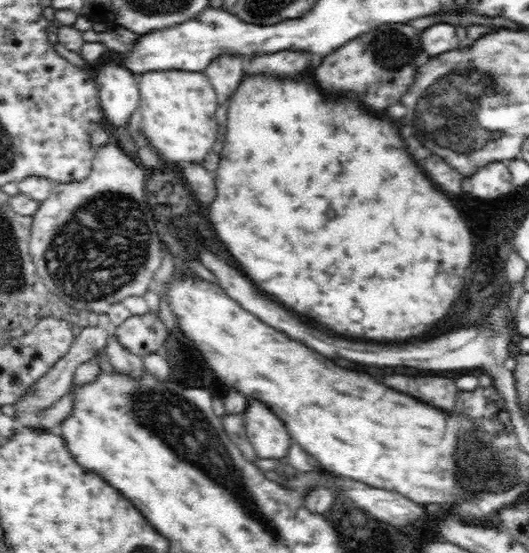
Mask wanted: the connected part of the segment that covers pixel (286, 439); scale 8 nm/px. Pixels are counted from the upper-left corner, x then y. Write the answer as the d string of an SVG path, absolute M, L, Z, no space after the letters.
M258 401L248 405L243 420L247 437L258 457L284 463L290 449L290 435L282 421Z

